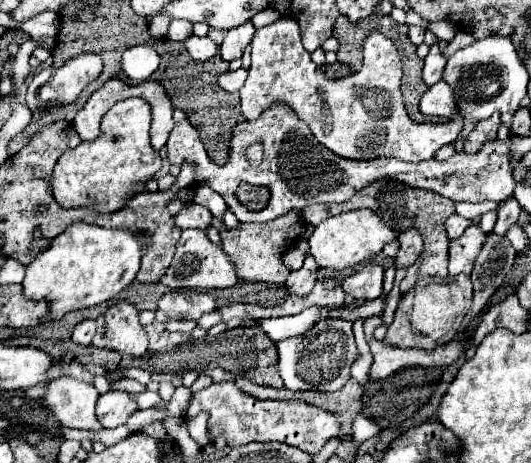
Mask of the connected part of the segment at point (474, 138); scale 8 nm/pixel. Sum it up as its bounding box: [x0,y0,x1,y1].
[465,112,501,152]

